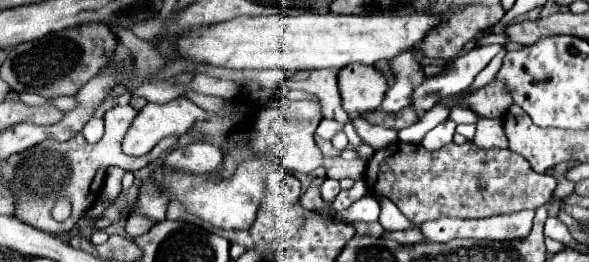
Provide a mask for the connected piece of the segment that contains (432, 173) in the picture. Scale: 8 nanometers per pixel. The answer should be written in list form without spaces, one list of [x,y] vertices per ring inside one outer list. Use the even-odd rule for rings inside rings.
[[[397,141],[375,151],[367,163],[365,177],[369,187],[389,187],[391,195],[387,197],[413,225],[439,217],[479,219],[521,209],[537,209],[551,199],[557,185],[553,177],[535,173],[529,161],[511,149],[483,149],[473,141],[463,145],[449,143],[439,151],[427,151],[421,145]]]

